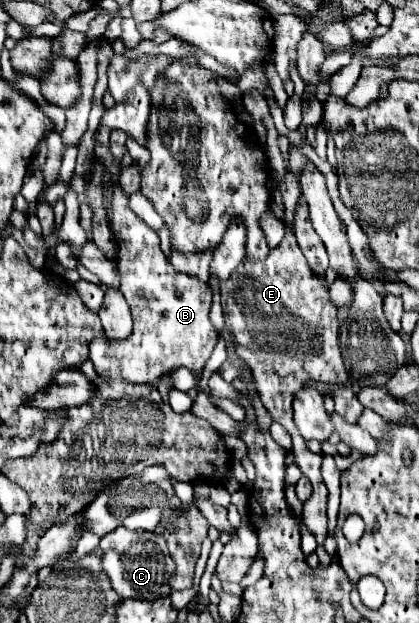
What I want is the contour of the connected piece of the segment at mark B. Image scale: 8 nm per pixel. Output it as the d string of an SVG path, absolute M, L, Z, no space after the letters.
M104 173L104 193L114 193L108 225L118 247L116 265L120 273L120 291L126 295L130 305L134 331L124 341L110 341L105 335L95 337L90 341L90 361L100 377L120 377L152 386L157 384L162 374L176 371L178 367L186 367L192 373L202 375L202 369L218 343L218 331L208 317L212 307L212 291L198 277L178 273L170 265L168 257L160 249L156 231L132 213L128 207L128 197L120 185L108 187L108 181L110 175Z

